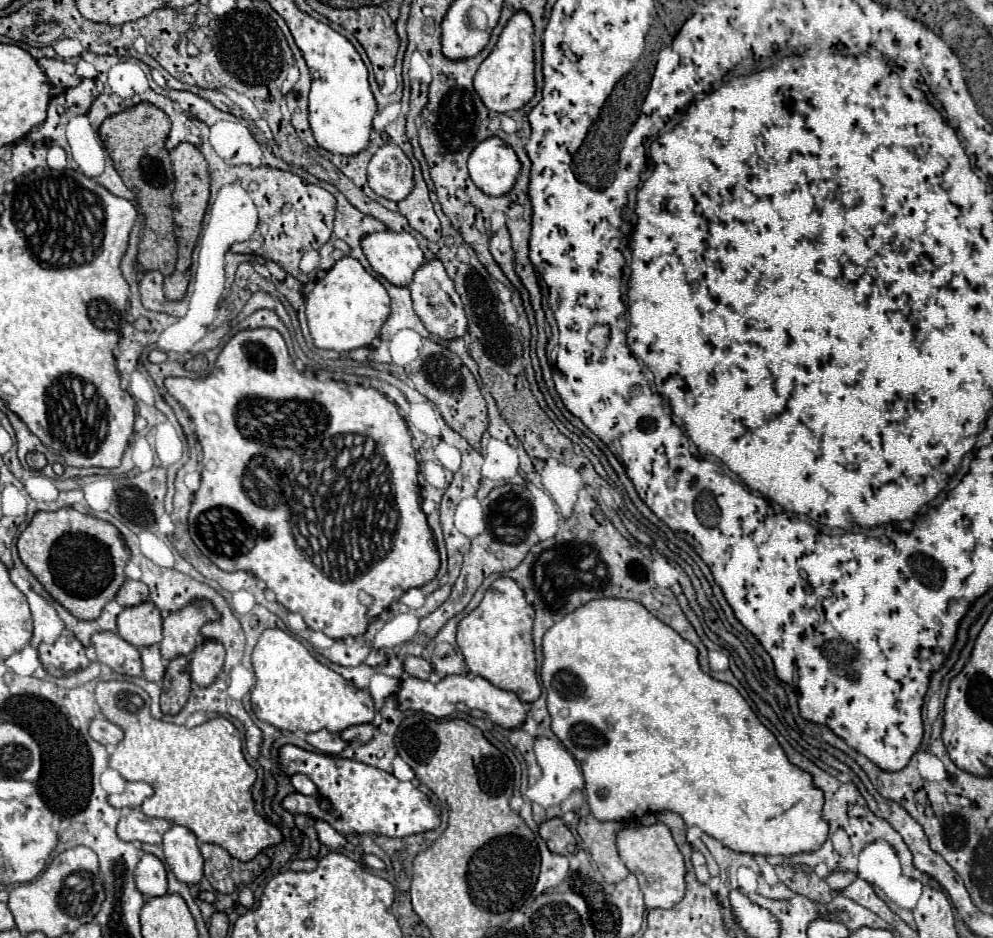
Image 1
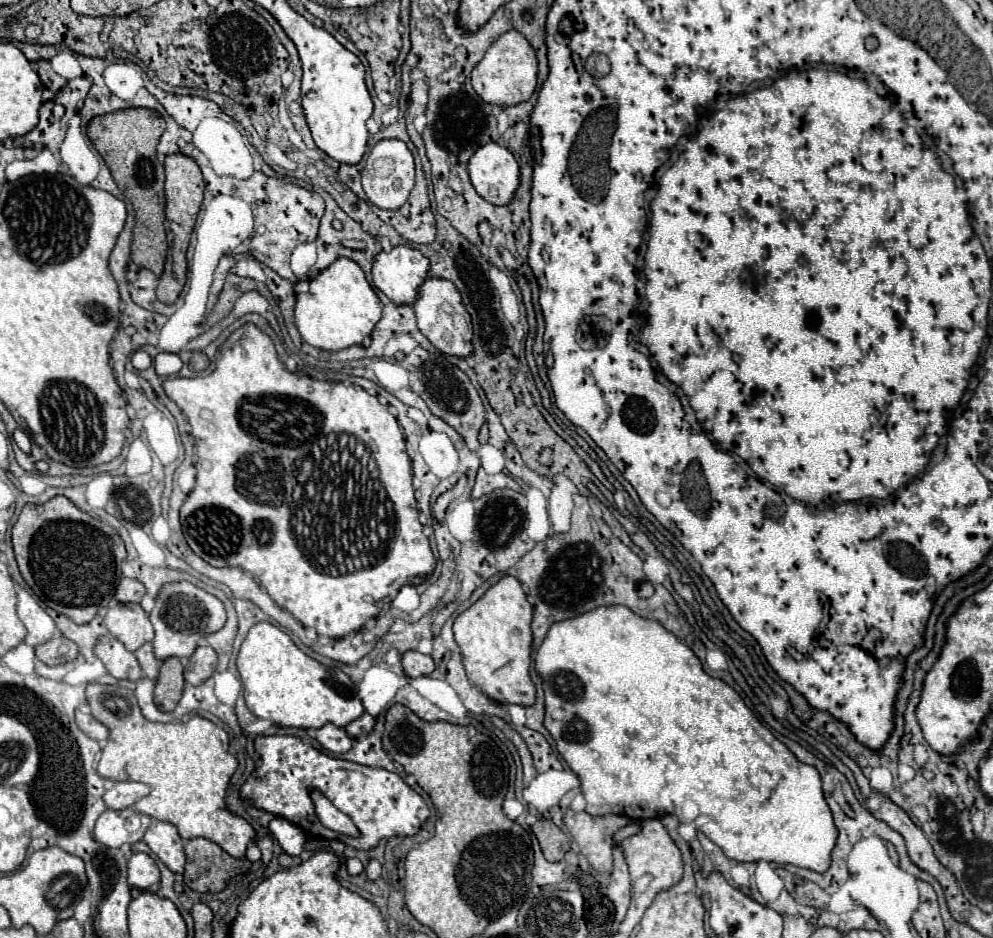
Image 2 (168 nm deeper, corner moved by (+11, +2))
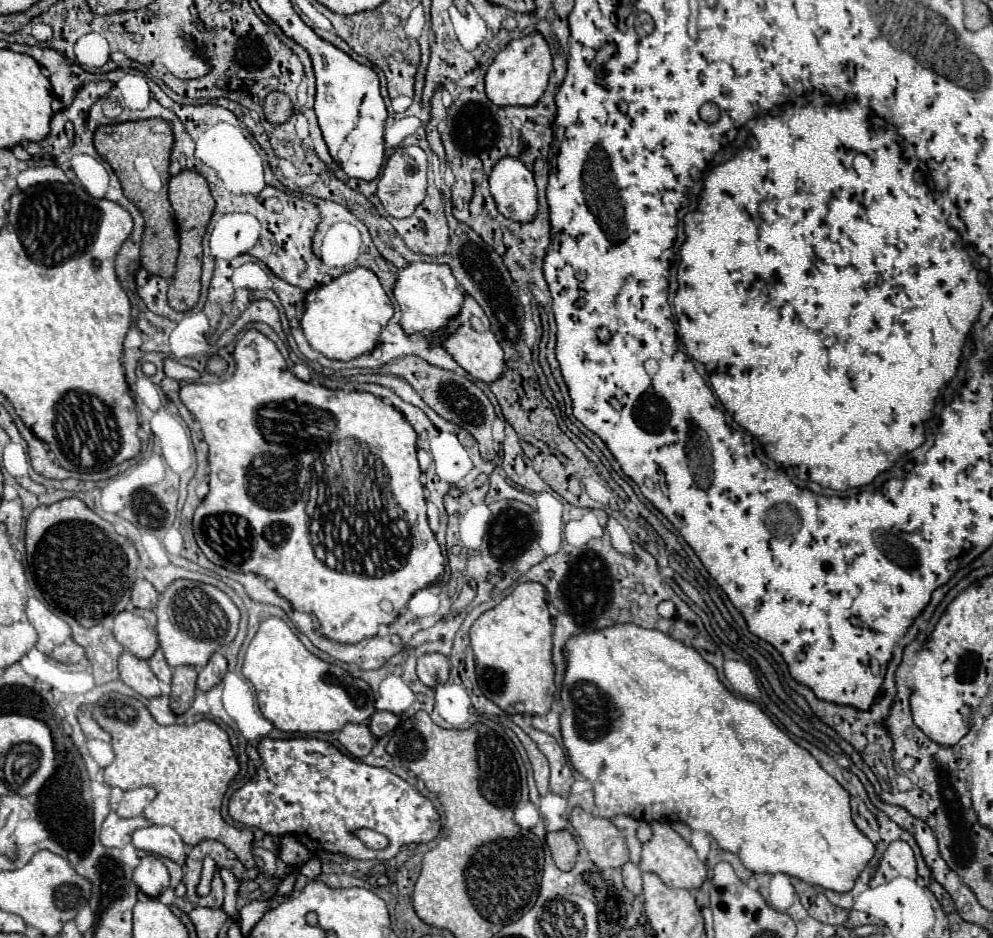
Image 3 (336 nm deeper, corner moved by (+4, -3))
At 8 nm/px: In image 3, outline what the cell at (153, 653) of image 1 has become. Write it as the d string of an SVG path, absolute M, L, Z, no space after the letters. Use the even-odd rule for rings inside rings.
M158 649L158 651L148 659L148 665L150 665L150 669L154 671L154 675L156 675L160 681L170 683L170 679L172 679L172 667L168 667L168 663L166 663L166 659L164 659L164 655L162 655L162 649Z

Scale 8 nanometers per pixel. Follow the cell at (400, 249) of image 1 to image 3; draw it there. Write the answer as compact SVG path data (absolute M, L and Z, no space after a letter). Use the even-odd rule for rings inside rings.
M418 261L418 263L410 263L398 271L396 283L394 283L394 297L402 311L402 319L400 319L402 329L406 333L418 333L418 331L430 329L432 339L436 339L440 343L442 339L438 337L438 331L446 327L450 315L456 315L460 311L464 291L458 285L458 281L454 279L450 267L440 265L440 263Z

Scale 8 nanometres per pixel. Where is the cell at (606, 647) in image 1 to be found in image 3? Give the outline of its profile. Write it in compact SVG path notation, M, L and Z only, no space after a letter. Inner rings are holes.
M618 623L612 627L604 627L598 631L588 631L570 637L564 643L562 649L564 661L566 661L566 673L564 673L564 683L560 689L560 701L562 701L562 715L560 715L560 731L564 739L564 747L568 751L568 759L572 767L594 785L594 801L598 807L600 817L618 817L618 815L628 815L638 821L684 821L690 825L690 829L696 831L706 831L710 833L718 845L730 853L736 853L740 861L744 863L746 869L752 873L786 873L790 877L798 877L806 883L820 885L824 889L832 889L838 893L850 891L854 885L854 879L860 875L860 871L866 867L866 863L874 857L874 845L858 831L858 827L852 823L850 817L850 805L848 805L848 791L844 791L838 781L828 775L818 761L802 747L798 747L780 727L772 723L772 719L762 713L762 709L744 699L732 695L716 675L716 669L702 659L702 655L686 647L684 643L672 639L670 635L656 631L656 629L644 629L634 623Z

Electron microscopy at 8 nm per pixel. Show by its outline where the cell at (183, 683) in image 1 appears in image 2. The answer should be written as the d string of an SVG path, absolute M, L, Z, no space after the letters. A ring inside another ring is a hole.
M167 658L161 666L161 674L155 686L155 704L163 712L175 710L181 694L183 694L183 666L179 658Z

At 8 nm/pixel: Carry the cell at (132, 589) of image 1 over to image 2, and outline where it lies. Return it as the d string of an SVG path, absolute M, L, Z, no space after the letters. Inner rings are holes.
M121 578L117 592L115 592L115 600L119 600L119 602L141 602L143 594L145 594L145 586L139 580Z

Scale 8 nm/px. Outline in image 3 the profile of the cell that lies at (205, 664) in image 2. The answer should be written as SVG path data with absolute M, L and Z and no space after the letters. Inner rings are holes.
M214 653L212 657L210 657L210 661L200 669L200 673L198 673L198 689L202 689L202 691L208 691L208 689L212 689L216 683L220 683L220 679L226 675L226 659L224 659L224 655L222 653Z

